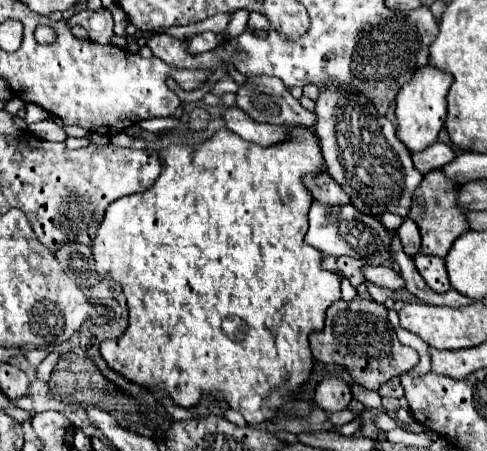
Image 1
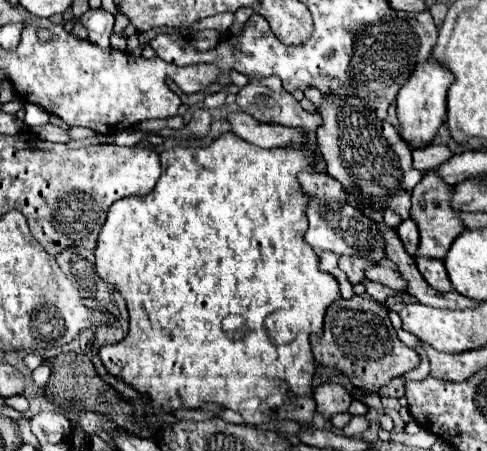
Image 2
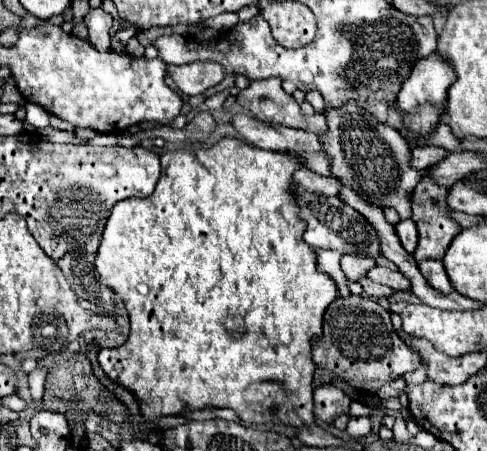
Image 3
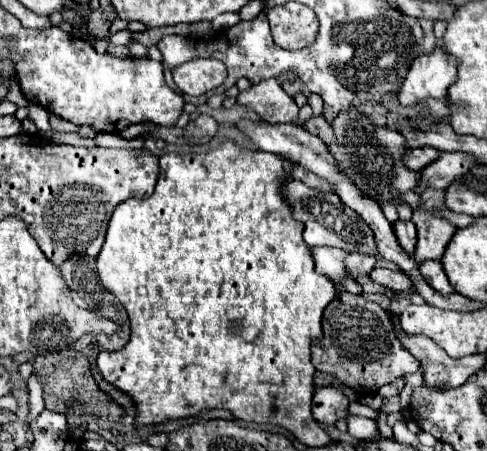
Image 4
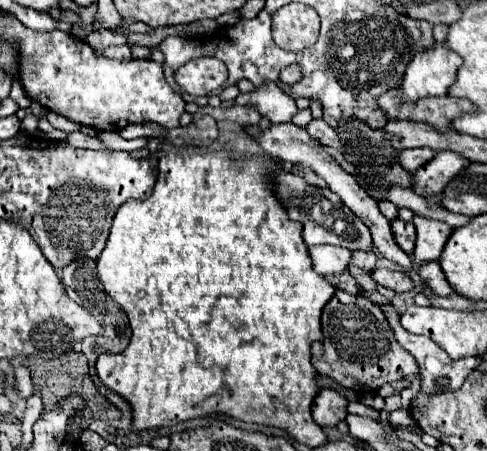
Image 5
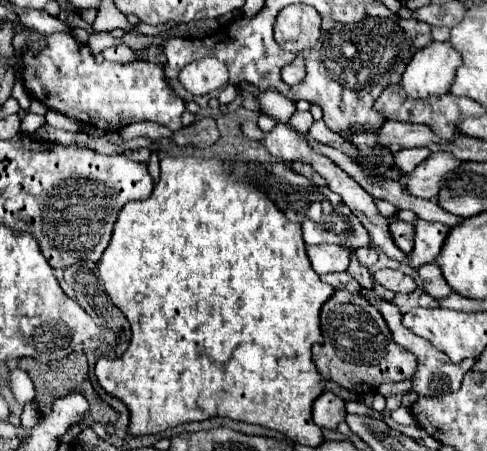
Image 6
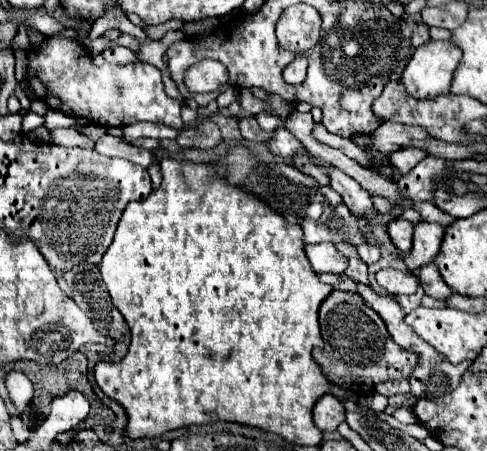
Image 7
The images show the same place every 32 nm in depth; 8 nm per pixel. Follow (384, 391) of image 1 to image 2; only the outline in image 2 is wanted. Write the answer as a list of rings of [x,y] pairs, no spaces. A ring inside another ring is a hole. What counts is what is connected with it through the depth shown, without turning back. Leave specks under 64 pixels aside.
[[[402,378],[390,380],[386,386],[382,386],[378,390],[378,394],[380,396],[396,396],[396,398],[402,398],[404,396],[404,382],[402,382]]]

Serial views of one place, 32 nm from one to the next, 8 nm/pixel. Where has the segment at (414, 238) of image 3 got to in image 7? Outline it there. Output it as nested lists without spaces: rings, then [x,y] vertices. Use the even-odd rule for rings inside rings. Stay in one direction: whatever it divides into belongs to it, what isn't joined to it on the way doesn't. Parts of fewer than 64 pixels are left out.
[[[394,218],[394,220],[388,222],[388,234],[390,234],[394,246],[402,254],[410,252],[410,248],[412,248],[412,232],[414,232],[414,224],[412,222],[406,222],[402,218]]]

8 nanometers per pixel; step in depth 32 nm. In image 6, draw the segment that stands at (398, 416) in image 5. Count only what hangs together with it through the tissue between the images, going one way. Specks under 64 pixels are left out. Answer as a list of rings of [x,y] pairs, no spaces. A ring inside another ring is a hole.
[[[401,406],[400,408],[391,412],[390,416],[394,421],[402,425],[408,426],[416,424],[416,420],[414,420],[414,417],[412,416],[410,409],[404,406]]]

